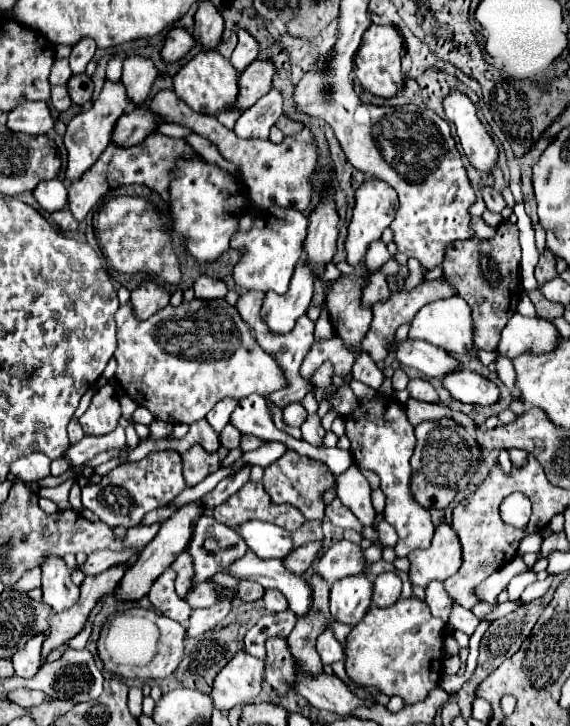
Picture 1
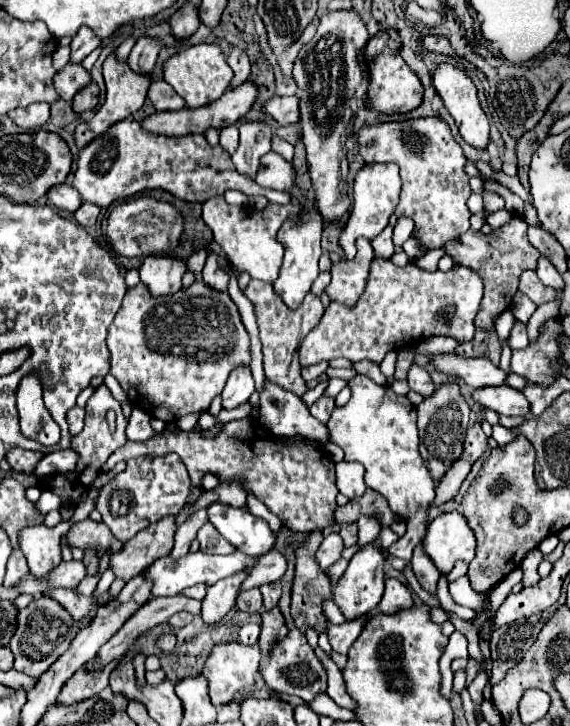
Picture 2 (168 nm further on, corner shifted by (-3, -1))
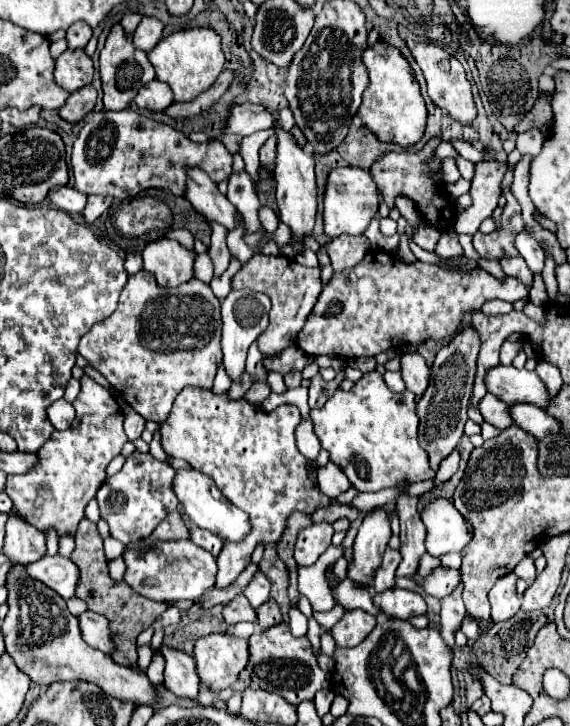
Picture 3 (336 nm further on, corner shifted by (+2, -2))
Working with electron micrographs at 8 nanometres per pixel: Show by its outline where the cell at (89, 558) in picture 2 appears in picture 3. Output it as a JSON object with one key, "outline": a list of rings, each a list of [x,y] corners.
{"outline":[[[84,547],[84,551],[74,551],[72,561],[80,567],[80,583],[76,589],[76,597],[82,597],[88,603],[90,611],[104,615],[110,621],[110,631],[112,631],[112,641],[114,641],[114,651],[110,657],[116,663],[132,667],[138,659],[136,637],[144,629],[154,625],[154,621],[162,615],[162,611],[168,609],[168,603],[158,603],[158,601],[146,599],[140,593],[136,593],[132,587],[128,587],[128,583],[124,583],[124,581],[120,581],[120,583],[112,581],[108,575],[108,565],[106,565],[102,547]]]}

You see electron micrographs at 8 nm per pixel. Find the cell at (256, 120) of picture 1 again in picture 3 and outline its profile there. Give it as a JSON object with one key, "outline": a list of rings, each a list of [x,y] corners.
{"outline":[[[246,169],[232,173],[228,179],[228,201],[242,213],[246,231],[260,231],[260,221],[258,221],[258,195],[256,195],[256,185],[252,177],[246,173]]]}

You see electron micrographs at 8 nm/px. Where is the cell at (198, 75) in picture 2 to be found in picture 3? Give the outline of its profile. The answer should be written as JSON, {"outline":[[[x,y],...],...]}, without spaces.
{"outline":[[[208,27],[186,29],[168,35],[148,53],[148,59],[156,69],[156,79],[170,85],[176,101],[192,101],[200,93],[208,91],[224,69],[224,53],[220,47],[220,37]]]}

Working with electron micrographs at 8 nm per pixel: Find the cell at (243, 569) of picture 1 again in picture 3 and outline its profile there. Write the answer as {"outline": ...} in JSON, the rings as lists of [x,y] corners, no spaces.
{"outline":[[[188,539],[180,541],[158,541],[148,551],[126,551],[126,575],[124,581],[134,587],[140,595],[154,601],[196,601],[206,589],[214,587],[216,559]]]}

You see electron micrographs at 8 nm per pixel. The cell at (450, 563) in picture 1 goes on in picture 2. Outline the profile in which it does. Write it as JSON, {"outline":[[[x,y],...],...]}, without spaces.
{"outline":[[[457,510],[443,512],[427,524],[425,552],[433,558],[439,572],[449,574],[457,560],[471,562],[475,556],[475,534],[465,516]]]}

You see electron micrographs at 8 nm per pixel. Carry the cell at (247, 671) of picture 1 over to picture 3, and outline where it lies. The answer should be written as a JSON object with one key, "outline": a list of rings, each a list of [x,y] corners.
{"outline":[[[230,633],[200,637],[194,645],[194,659],[202,687],[222,691],[248,665],[248,641],[236,639]]]}

